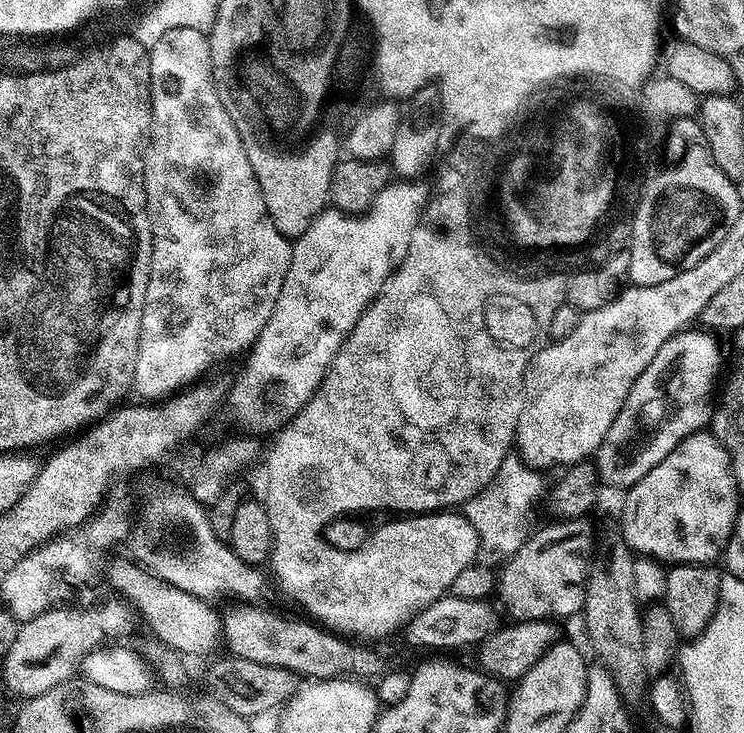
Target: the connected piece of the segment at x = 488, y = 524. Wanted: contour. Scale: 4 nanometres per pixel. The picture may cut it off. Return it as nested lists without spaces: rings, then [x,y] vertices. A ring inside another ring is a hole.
[[[509,454],[501,464],[501,468],[488,485],[482,491],[468,500],[463,505],[463,515],[471,520],[474,530],[480,539],[481,553],[504,552],[503,554],[514,553],[522,550],[522,546],[533,539],[536,524],[536,507],[540,504],[540,499],[545,499],[543,471],[537,470],[524,460],[519,454]]]

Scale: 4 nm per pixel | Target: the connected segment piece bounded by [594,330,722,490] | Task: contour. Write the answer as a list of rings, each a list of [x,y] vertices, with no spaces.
[[[681,331],[668,339],[631,387],[622,410],[594,454],[605,485],[618,486],[620,490],[632,487],[662,462],[678,442],[711,423],[714,379],[718,380],[722,372],[720,350],[707,331],[692,331]]]

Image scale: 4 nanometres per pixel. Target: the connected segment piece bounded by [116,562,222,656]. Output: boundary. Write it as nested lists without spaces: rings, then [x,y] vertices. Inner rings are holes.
[[[130,562],[116,576],[116,584],[127,601],[144,615],[148,628],[168,648],[185,652],[188,656],[204,656],[222,644],[222,616],[211,603],[198,599],[194,594],[183,592],[160,580],[139,563]]]

